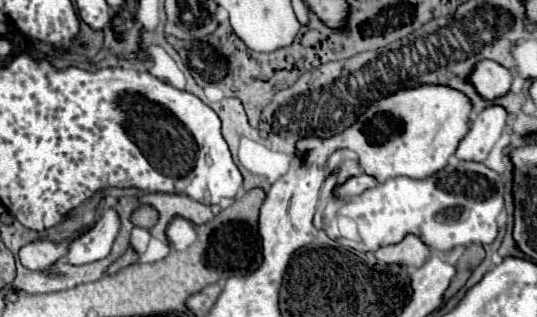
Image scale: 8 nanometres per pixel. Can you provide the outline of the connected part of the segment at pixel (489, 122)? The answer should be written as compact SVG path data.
M488 106L484 108L476 118L474 124L470 126L468 134L460 140L456 148L456 158L458 160L474 160L474 162L484 162L492 146L498 142L504 126L506 126L508 114L502 106Z

